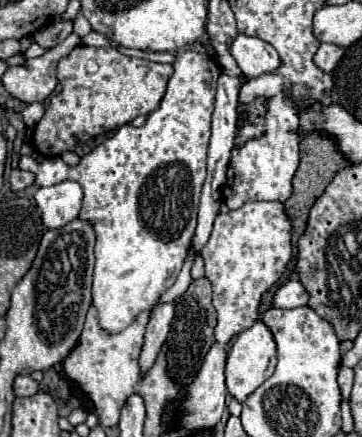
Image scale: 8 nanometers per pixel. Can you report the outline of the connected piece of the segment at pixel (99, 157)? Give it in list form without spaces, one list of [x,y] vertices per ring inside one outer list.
[[[184,50],[176,54],[174,74],[168,80],[164,100],[158,110],[148,116],[142,128],[126,124],[114,132],[108,140],[86,154],[78,166],[68,166],[60,158],[48,158],[40,164],[30,156],[20,156],[18,168],[36,174],[38,186],[52,186],[54,182],[76,180],[84,188],[84,206],[80,212],[82,220],[90,220],[96,230],[96,266],[92,282],[92,304],[98,310],[98,324],[108,334],[118,334],[130,322],[136,320],[140,312],[150,312],[160,296],[174,284],[186,252],[190,248],[190,238],[194,236],[196,214],[198,214],[198,194],[206,178],[206,154],[210,140],[210,118],[214,110],[216,80],[220,76],[218,62],[194,50]]]

